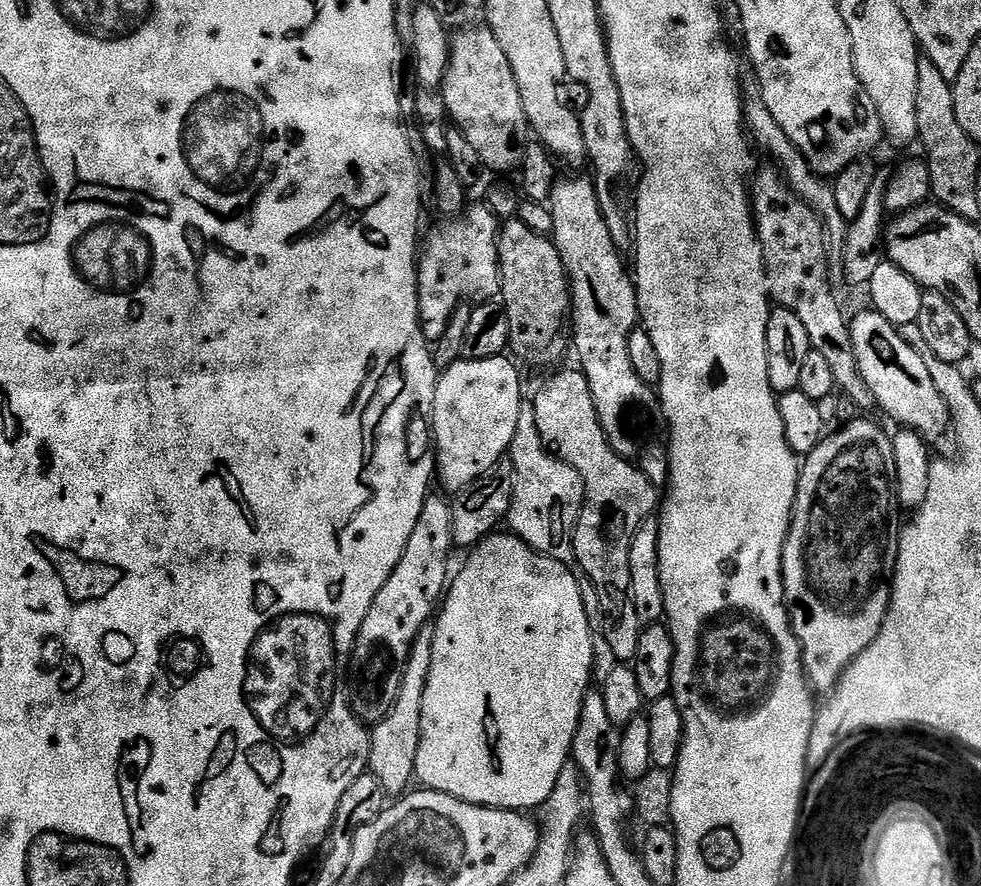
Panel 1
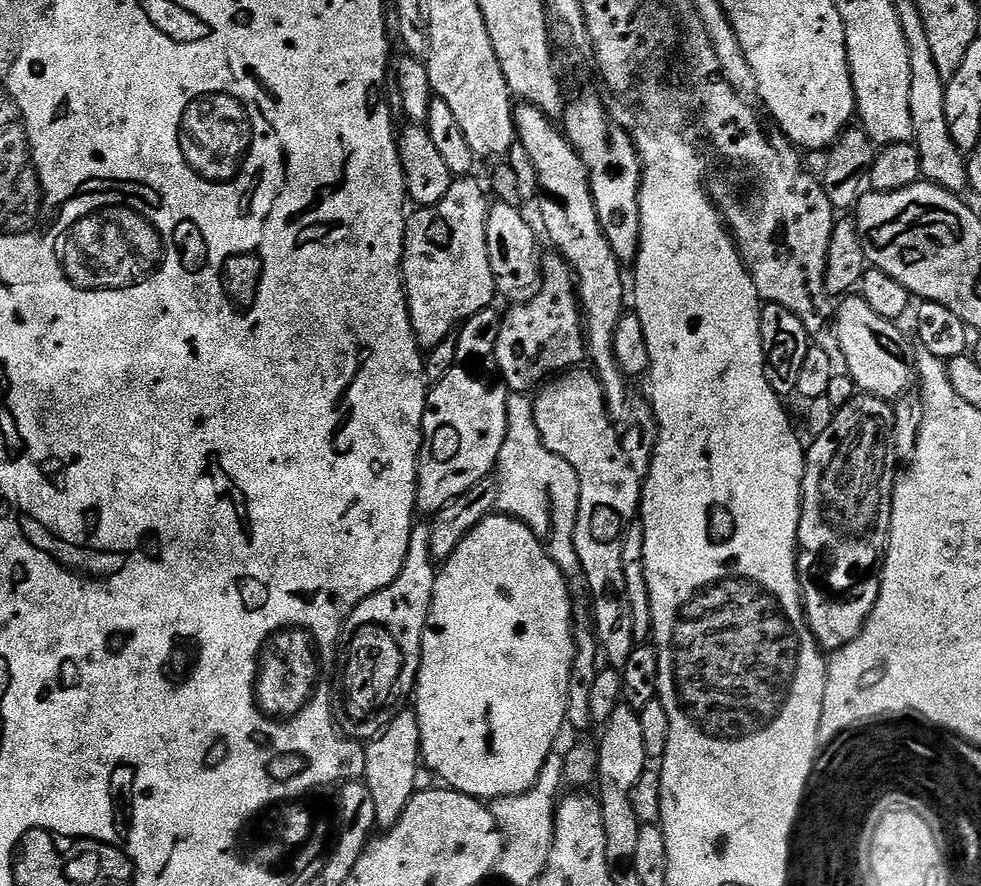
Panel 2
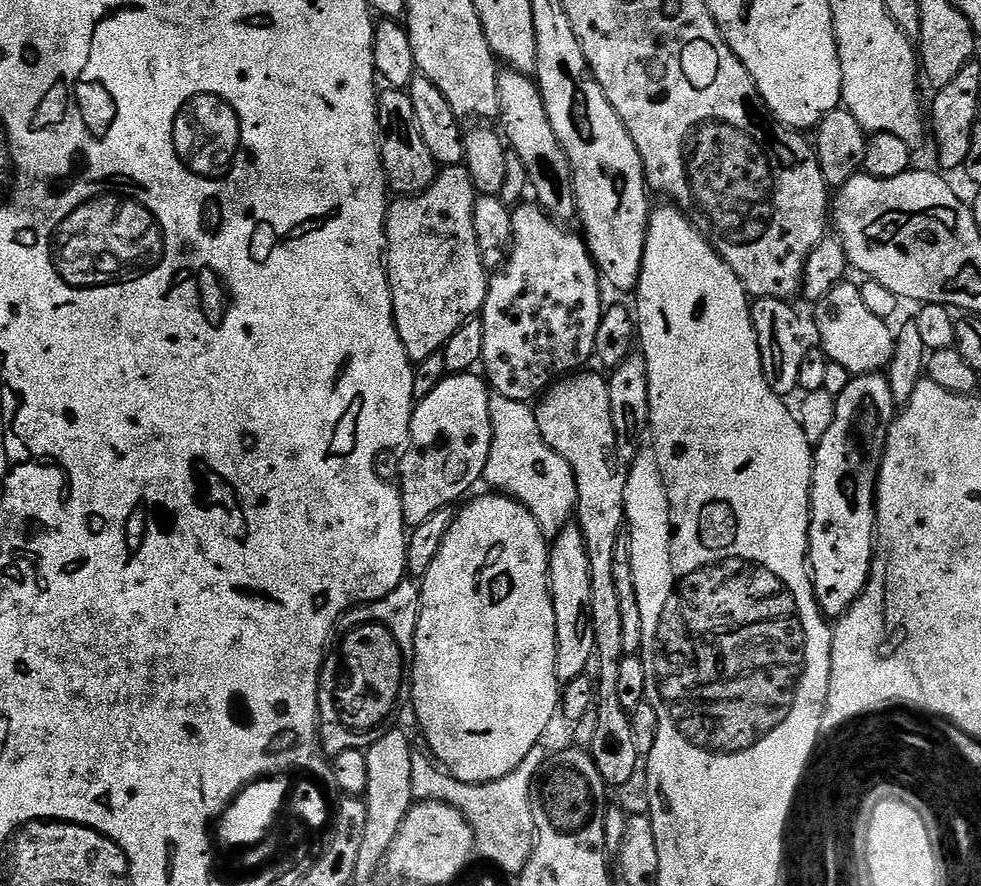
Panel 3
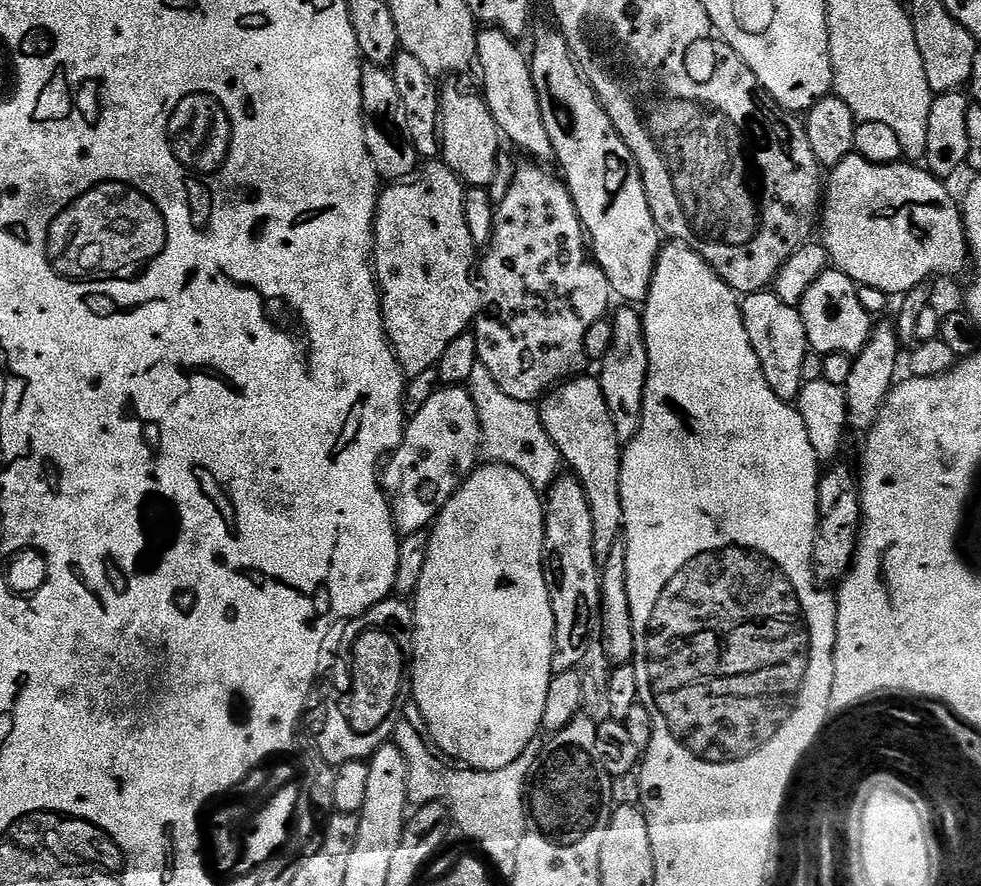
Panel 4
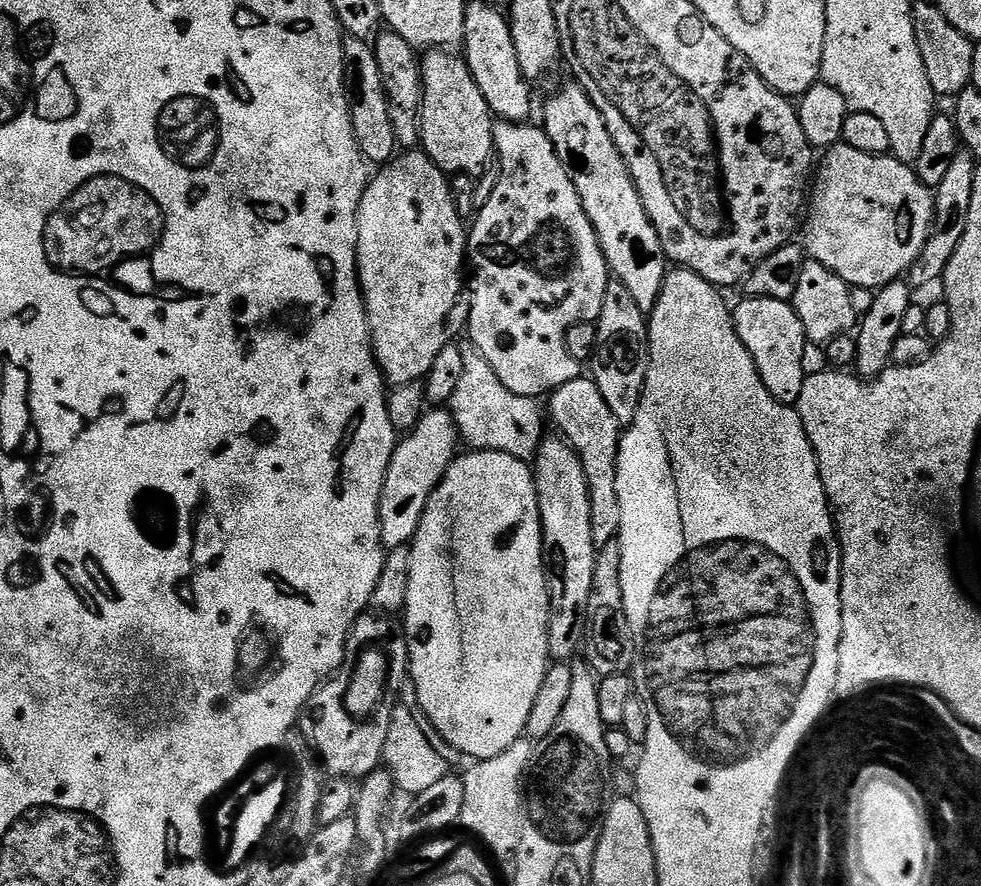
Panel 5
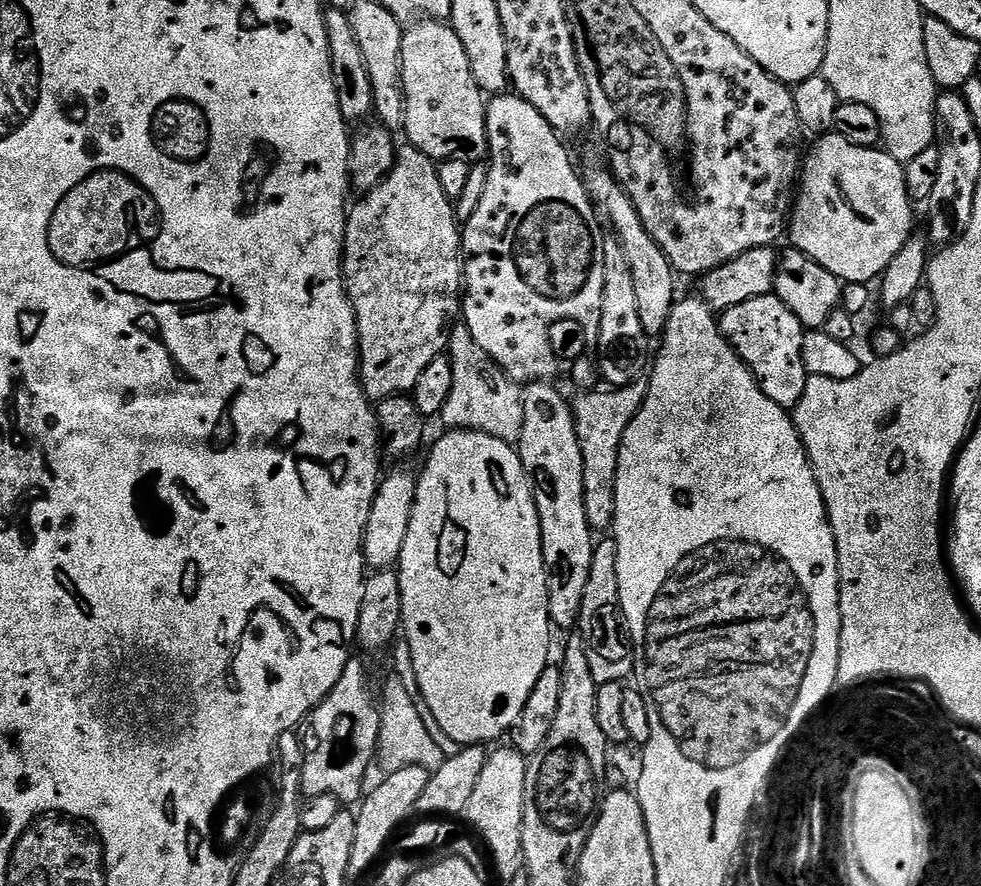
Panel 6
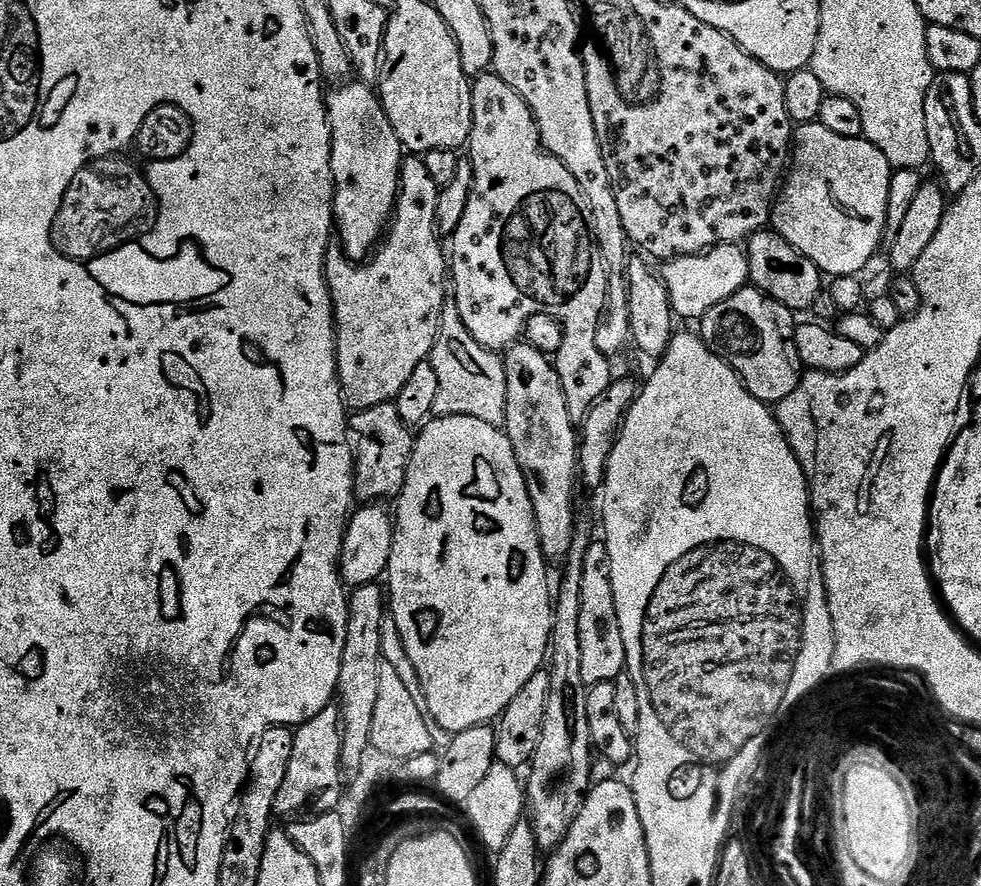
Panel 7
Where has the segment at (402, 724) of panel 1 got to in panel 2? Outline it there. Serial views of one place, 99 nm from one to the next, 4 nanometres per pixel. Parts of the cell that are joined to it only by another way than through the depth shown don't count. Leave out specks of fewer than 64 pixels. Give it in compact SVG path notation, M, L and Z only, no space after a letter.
M401 710L388 723L384 731L367 741L362 752L362 779L368 785L370 798L374 798L376 823L381 829L393 828L402 818L406 806L418 791L416 779L422 771L420 731L415 711Z

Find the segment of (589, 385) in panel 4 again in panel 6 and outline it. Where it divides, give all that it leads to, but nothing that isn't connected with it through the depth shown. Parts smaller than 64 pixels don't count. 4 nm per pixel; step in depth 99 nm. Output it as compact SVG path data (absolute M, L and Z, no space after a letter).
M641 378L624 388L609 387L608 392L584 390L577 400L571 401L572 417L576 419L578 446L582 450L582 482L586 502L586 522L593 530L611 529L616 511L616 483L618 482L618 454L622 438L630 422L638 414L648 393L648 381Z

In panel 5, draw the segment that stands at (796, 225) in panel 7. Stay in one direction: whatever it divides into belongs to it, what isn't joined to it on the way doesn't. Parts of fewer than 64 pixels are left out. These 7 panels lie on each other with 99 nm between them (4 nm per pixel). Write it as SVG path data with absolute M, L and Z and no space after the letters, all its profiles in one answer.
M841 142L827 149L823 156L824 161L821 164L819 161L810 188L810 203L802 228L803 247L811 259L838 274L838 278L845 280L852 288L885 288L901 279L915 265L928 244L928 237L932 235L936 223L933 189L918 179L915 167L891 154L862 154L862 150L854 150L854 146Z

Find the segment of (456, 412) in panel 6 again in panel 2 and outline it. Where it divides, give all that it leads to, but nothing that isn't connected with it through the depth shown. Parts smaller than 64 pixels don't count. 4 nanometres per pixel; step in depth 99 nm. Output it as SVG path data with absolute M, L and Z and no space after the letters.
M512 394L508 398L508 425L506 426L506 442L502 446L502 450L498 454L498 462L494 469L494 480L497 490L496 502L499 511L505 516L512 516L515 520L521 520L528 525L536 537L540 539L540 545L546 550L546 554L552 561L554 561L560 569L563 570L564 575L569 578L583 577L584 571L580 565L580 559L576 553L574 546L574 526L578 522L578 498L580 497L580 483L578 482L578 474L574 474L574 466L570 466L570 462L566 462L562 458L558 458L558 454L554 454L550 450L546 450L546 446L542 442L542 434L538 434L538 422L534 422L534 400L528 394Z

